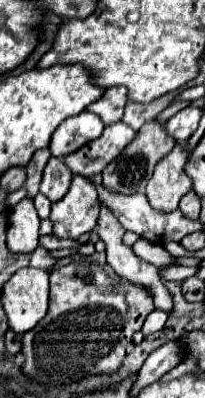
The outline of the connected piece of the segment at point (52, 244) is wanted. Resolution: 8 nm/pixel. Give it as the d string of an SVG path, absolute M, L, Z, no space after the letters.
M53 235L40 236L39 244L47 250L59 250L65 248L78 248L81 246L77 240L57 239Z

